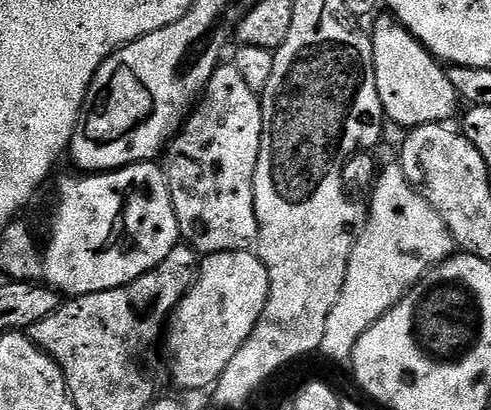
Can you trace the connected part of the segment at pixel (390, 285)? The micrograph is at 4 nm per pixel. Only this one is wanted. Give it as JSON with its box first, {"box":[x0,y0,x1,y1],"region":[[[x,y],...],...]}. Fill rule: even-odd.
{"box":[319,162,457,361],"region":[[[392,162],[388,168],[384,167],[379,172],[375,186],[369,193],[369,199],[369,215],[366,224],[363,225],[363,231],[355,237],[355,245],[345,274],[345,286],[341,286],[341,294],[333,310],[329,310],[329,322],[325,322],[325,338],[321,338],[319,352],[331,360],[350,361],[361,334],[365,334],[365,330],[369,330],[369,326],[378,322],[413,284],[436,264],[452,255],[457,248],[455,241],[451,239],[447,223],[437,214],[437,210],[433,210],[422,191],[407,181],[402,164]]]}

